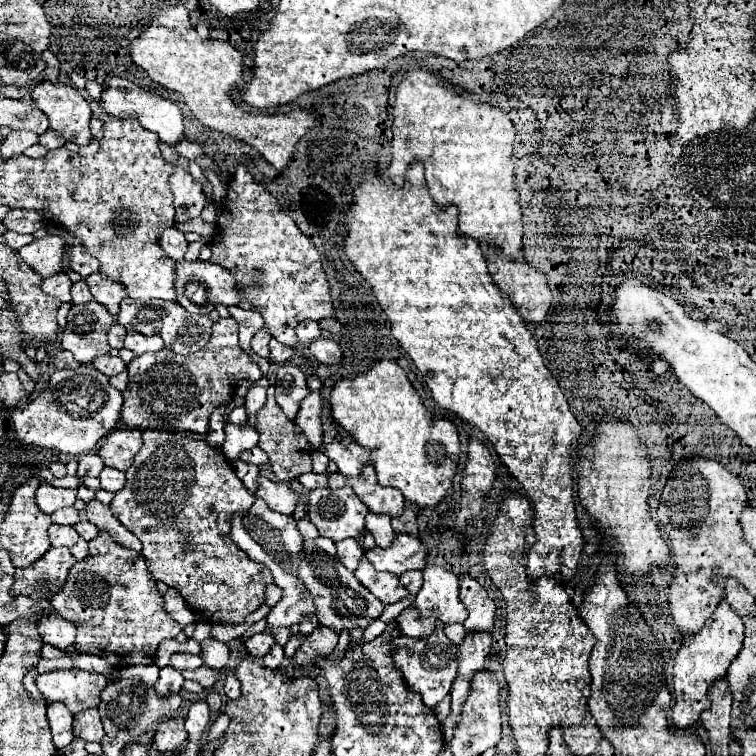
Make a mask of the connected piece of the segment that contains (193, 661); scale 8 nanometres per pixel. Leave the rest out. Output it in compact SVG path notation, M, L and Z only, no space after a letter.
M172 654L170 656L170 666L176 670L196 670L198 666L202 666L200 656L192 656L192 654Z

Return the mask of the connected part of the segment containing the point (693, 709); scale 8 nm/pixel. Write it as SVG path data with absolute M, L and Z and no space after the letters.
M722 598L722 602L714 610L714 614L708 618L704 628L696 636L684 640L682 648L676 654L674 680L672 680L676 704L672 708L672 722L678 730L686 730L686 728L694 726L700 718L700 712L710 708L710 702L706 698L708 688L714 682L718 682L720 678L724 678L726 668L742 650L742 642L744 642L744 624L736 616L736 612L730 610L728 602Z

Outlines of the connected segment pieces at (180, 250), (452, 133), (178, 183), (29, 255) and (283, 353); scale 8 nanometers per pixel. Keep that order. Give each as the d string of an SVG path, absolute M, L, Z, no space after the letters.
M166 228L160 236L160 246L164 248L166 256L170 256L172 260L182 260L186 250L188 250L188 242L184 238L184 232L180 232L178 228Z
M416 66L408 70L402 82L398 84L392 114L394 114L392 146L390 146L392 158L386 178L392 184L402 186L408 162L420 160L426 170L426 182L432 200L440 208L448 208L452 204L458 208L460 236L472 238L478 244L482 242L494 244L498 250L502 250L504 256L510 256L514 260L522 250L522 212L518 206L518 194L514 186L514 164L512 164L516 128L512 120L504 114L504 110L488 102L474 102L450 92L434 78L434 74L426 70L426 66Z
M174 168L174 174L170 176L170 188L174 194L176 222L184 224L200 216L207 199L202 192L202 186L196 180L192 180L192 176L186 170Z
M44 236L40 240L34 240L32 244L22 246L18 254L28 266L38 272L38 276L48 278L60 270L62 248L64 240L60 236Z
M270 338L270 360L272 362L284 362L292 358L294 348L286 348L286 344L278 344L278 340Z

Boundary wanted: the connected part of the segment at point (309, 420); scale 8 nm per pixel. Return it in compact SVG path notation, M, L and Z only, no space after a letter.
M310 392L302 400L302 410L294 420L296 428L308 436L314 450L322 444L322 396L320 392Z

